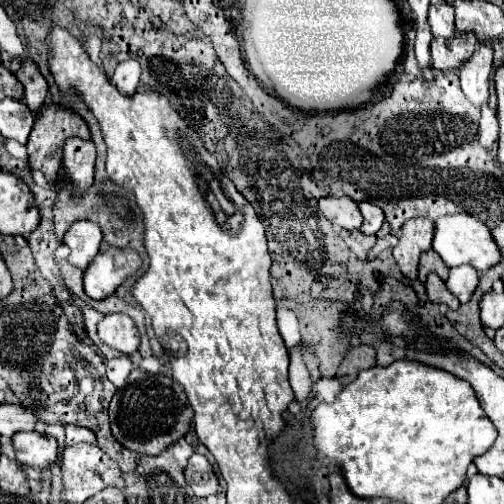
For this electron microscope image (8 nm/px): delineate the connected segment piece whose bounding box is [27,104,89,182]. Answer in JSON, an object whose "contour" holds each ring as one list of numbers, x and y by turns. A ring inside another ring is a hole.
{"contour":[[49,104,49,106,43,106,41,112,37,112,35,116,35,126,31,130,31,136,29,136,29,142,27,142,27,152,29,152,29,164,37,170,41,170,49,182,55,180,57,176,57,170,61,166,61,160,63,160,63,142,71,136,79,136,83,140,89,140,89,128,87,128,87,122,75,114,73,110,69,108,61,108,61,106,55,106,55,104]]}

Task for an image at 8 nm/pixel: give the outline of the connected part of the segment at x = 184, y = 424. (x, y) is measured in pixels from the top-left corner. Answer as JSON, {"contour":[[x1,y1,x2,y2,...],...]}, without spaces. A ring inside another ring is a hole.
{"contour":[[135,368,125,386,121,386,111,404,109,404,109,420,111,432,117,442,121,442,127,450,157,456,183,438,191,428,193,410,187,402,183,386,167,376,149,374,141,368]]}

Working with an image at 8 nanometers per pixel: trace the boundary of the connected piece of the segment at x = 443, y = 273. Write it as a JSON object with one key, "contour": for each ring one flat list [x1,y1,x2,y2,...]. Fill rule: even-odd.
{"contour":[[427,250,427,252,423,252,423,256,421,256,421,264,419,264,419,280,425,282,425,278,427,278,429,272,439,274,441,280,447,280,447,276,449,276,449,268,443,264,441,256,439,256,437,252,433,252,433,250]]}

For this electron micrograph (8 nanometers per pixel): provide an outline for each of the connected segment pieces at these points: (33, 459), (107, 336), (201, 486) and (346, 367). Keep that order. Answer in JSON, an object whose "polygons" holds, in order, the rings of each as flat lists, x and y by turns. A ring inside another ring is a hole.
{"polygons":[[[17,432,11,440,17,454,17,462,21,464,47,468,59,456,57,440,53,436,39,434,39,432]],[[121,312,107,314,99,322,99,338,123,354,133,354,141,342,141,334,133,318]],[[197,452,189,458,189,464,185,468,185,478,187,478,187,484,193,488,195,496,205,498,205,496,217,494,219,490,219,480,213,472,211,462]],[[365,344,353,346,349,350,349,354,345,356,343,364,339,366,337,378,341,378,343,384,349,384,355,378,355,374,359,374,361,370,371,368,371,366,375,366,375,350]]]}

